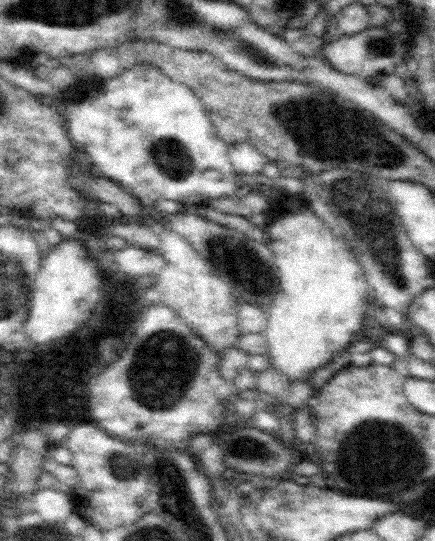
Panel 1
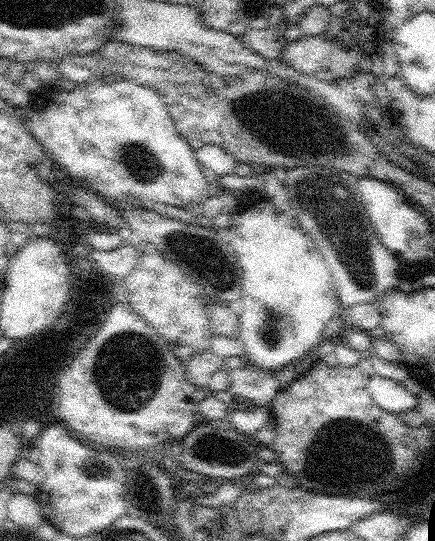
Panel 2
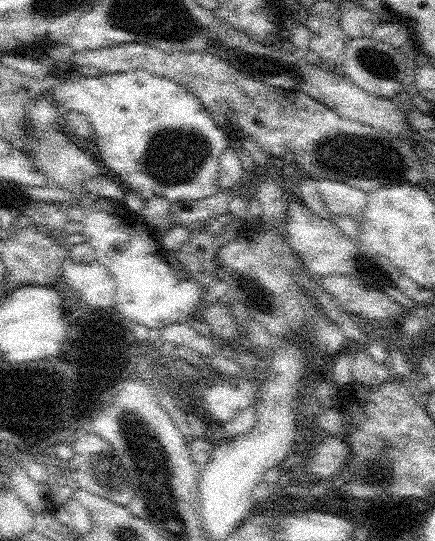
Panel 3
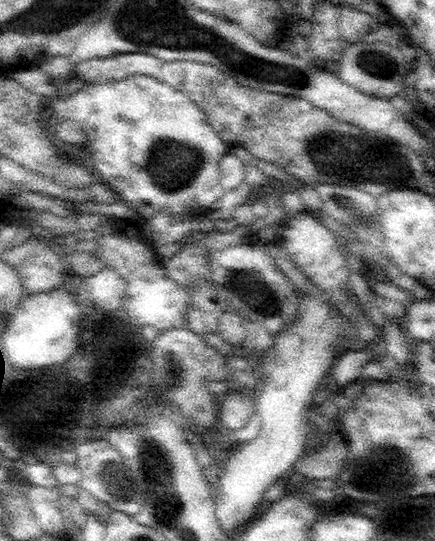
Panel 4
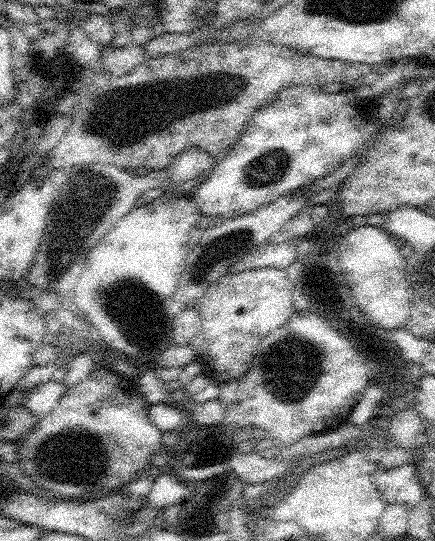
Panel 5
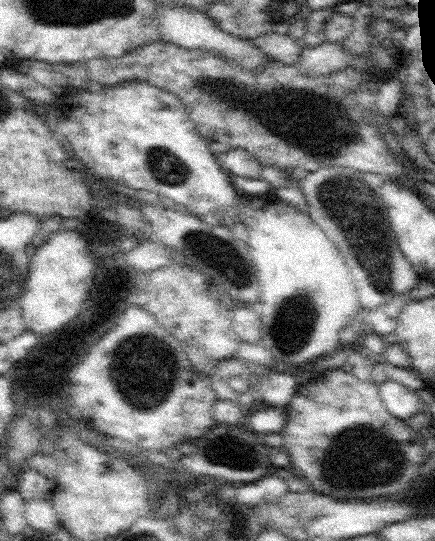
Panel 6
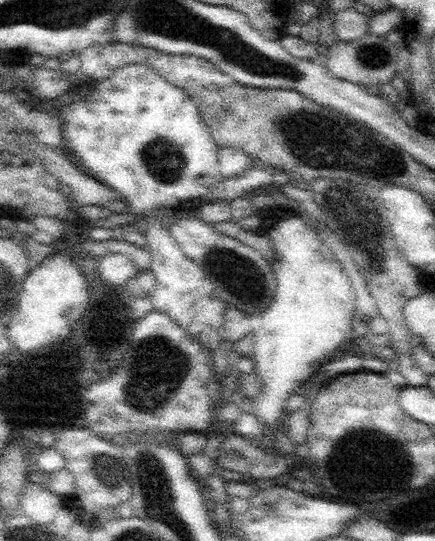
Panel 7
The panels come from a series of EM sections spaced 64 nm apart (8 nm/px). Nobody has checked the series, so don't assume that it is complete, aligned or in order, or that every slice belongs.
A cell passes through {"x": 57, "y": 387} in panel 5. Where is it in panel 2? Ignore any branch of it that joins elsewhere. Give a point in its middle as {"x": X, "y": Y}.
{"x": 391, "y": 396}

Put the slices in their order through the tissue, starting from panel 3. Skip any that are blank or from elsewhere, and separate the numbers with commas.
3, 4, 7, 1, 2, 6, 5

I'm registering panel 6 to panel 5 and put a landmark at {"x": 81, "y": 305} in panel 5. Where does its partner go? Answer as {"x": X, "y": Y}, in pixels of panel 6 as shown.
{"x": 353, "y": 305}

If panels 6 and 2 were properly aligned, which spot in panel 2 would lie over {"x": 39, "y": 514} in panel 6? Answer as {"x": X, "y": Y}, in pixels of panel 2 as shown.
{"x": 23, "y": 515}

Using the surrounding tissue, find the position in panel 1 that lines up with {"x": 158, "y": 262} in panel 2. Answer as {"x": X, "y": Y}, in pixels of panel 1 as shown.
{"x": 189, "y": 260}

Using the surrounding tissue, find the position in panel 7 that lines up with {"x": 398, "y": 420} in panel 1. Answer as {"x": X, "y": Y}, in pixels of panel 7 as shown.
{"x": 386, "y": 427}

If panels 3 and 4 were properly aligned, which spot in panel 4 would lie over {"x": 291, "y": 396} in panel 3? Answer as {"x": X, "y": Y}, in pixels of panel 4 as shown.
{"x": 299, "y": 401}

